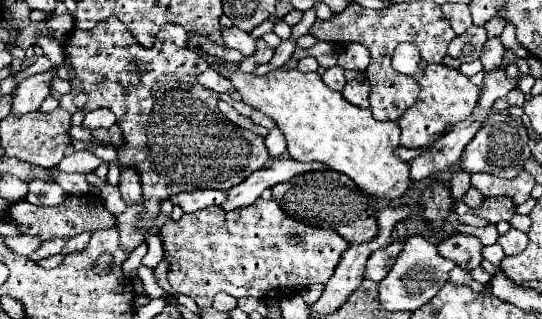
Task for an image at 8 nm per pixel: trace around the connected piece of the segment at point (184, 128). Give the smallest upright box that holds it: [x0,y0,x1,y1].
[59,17,269,253]

